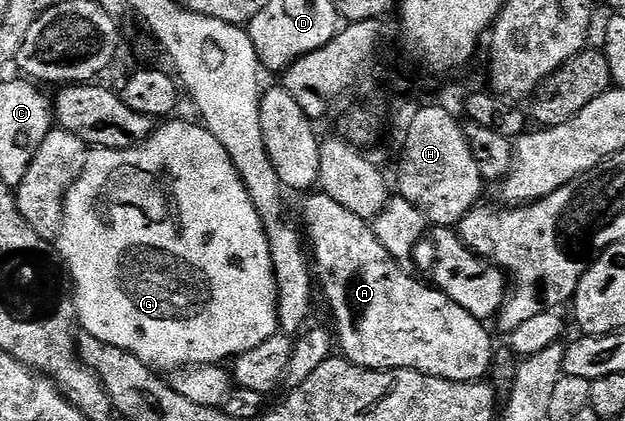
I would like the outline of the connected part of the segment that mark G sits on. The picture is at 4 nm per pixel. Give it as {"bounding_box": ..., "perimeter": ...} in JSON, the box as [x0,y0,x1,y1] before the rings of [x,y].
{"bounding_box":[56,118,279,370],"perimeter":[[[174,118],[169,122],[163,123],[166,124],[163,128],[162,125],[155,127],[151,136],[148,137],[144,143],[135,146],[135,148],[95,147],[93,151],[87,155],[84,170],[79,174],[78,181],[70,187],[66,195],[64,214],[62,215],[62,232],[56,241],[56,247],[58,251],[62,253],[62,259],[65,260],[66,267],[70,270],[72,295],[74,297],[74,305],[78,311],[77,323],[80,325],[81,331],[92,334],[92,338],[100,338],[100,342],[108,342],[112,346],[120,346],[120,350],[128,350],[132,354],[136,354],[136,358],[140,358],[140,362],[144,362],[149,368],[155,370],[163,370],[162,368],[177,370],[196,364],[222,364],[223,362],[230,362],[233,361],[235,356],[252,350],[252,346],[260,346],[260,342],[265,342],[267,338],[272,338],[274,333],[279,331],[276,278],[274,277],[274,267],[272,266],[272,254],[268,246],[266,231],[260,222],[260,214],[256,214],[256,206],[252,206],[252,198],[248,194],[248,190],[244,186],[244,182],[240,178],[236,166],[232,166],[232,158],[228,158],[228,150],[224,150],[224,146],[220,146],[220,142],[216,142],[214,135],[201,123],[195,122],[195,124],[189,124],[186,120],[178,119],[179,118]]]}

